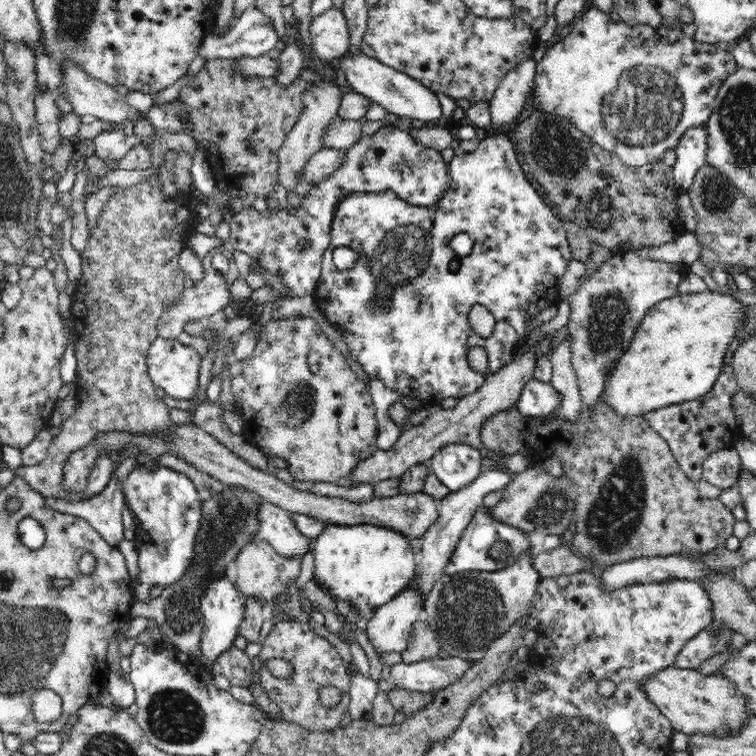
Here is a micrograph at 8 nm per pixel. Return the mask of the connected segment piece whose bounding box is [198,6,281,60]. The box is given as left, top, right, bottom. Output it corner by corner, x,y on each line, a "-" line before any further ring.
252,6
248,7
244,13
234,20
234,24
226,34
221,36
214,33
208,34
202,41
202,44
200,44
198,55
203,56
206,60
243,57
256,59
266,56
267,52
271,51
278,44
278,40
281,40
281,38
278,37
271,19
260,10
257,10
255,6

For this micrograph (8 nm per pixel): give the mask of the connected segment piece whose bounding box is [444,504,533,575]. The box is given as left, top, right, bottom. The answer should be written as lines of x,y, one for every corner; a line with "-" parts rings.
479,507
475,511
462,538
460,538
450,560
445,566
445,574
460,573
462,571
496,572
512,566
522,552
532,550
530,536
524,531
512,527
494,517
488,507

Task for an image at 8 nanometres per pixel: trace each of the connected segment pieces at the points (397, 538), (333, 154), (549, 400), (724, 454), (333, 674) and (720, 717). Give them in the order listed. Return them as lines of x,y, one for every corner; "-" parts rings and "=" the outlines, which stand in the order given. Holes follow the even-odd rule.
357,524
357,525
328,525
323,531
322,534
319,534
314,539
314,571
313,578
319,586
319,588
326,594
333,594
336,598
340,598
354,608
355,611
360,614
364,608
370,608
372,612
376,610
380,605
390,602
401,590
407,589
412,580
415,578
415,562
417,559
416,553
413,551
412,545
410,544
409,538
406,535
399,533
394,529
388,527
374,526
372,524
=
324,147
316,154
310,156
310,160
302,168
302,180
315,185
325,178
331,177
342,164
344,164
344,150
=
533,378
527,382
513,404
524,416
547,417
562,404
562,397
550,383
=
735,448
718,449
703,460
702,479
722,490
735,488
742,466
739,452
=
268,635
259,653
262,661
272,658
284,658
293,663
293,673
287,678
276,678
268,669
259,670
260,685
266,691
266,696
276,703
282,715
280,719
296,723
308,732
334,731
340,727
341,720
348,713
351,697
349,696
351,680
347,663
340,657
334,645
327,639
316,636
304,640
284,640
278,636
-
326,686
338,688
342,693
342,701
332,708
324,708
320,701
320,689
=
672,665
645,678
642,687
646,697
656,705
676,732
727,737
740,730
750,716
746,697
723,674
704,675
696,669
681,669

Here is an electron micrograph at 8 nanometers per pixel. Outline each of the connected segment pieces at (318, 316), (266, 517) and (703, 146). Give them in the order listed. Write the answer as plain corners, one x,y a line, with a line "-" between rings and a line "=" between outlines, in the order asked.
307,294
297,297
280,297
272,305
271,320
286,319
290,317
311,317
320,325
322,331
328,336
328,340
334,342
334,346
340,350
340,353
346,358
354,373
364,383
369,382
370,376
363,370
353,356
350,354
348,345
344,342
341,333
328,320
316,304
316,297
=
261,499
257,514
259,538
267,540
279,553
288,557
302,557
307,552
310,538
297,529
292,512
=
706,124
688,129
674,149
677,159
671,166
673,179
685,191
693,183
696,171
707,163

